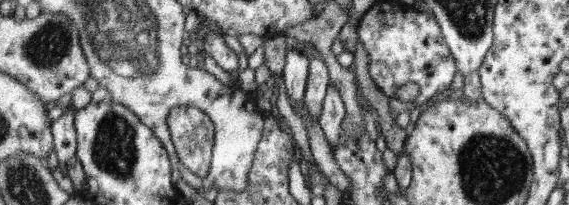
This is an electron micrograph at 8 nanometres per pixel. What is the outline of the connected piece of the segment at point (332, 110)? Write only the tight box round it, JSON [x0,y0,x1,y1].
[319,82,345,147]

